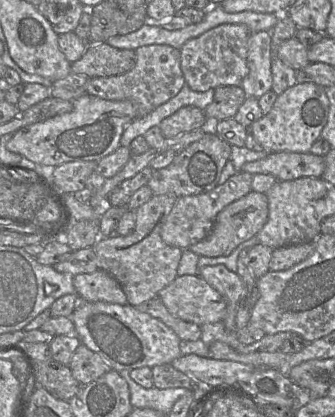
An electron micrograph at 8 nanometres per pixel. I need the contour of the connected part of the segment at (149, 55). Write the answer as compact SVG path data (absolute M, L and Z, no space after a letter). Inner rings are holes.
M152 44L141 46L135 52L136 64L130 71L115 76L90 78L86 91L106 100L129 101L135 108L136 117L144 117L175 97L185 85L185 78L181 69L180 49L166 44Z

